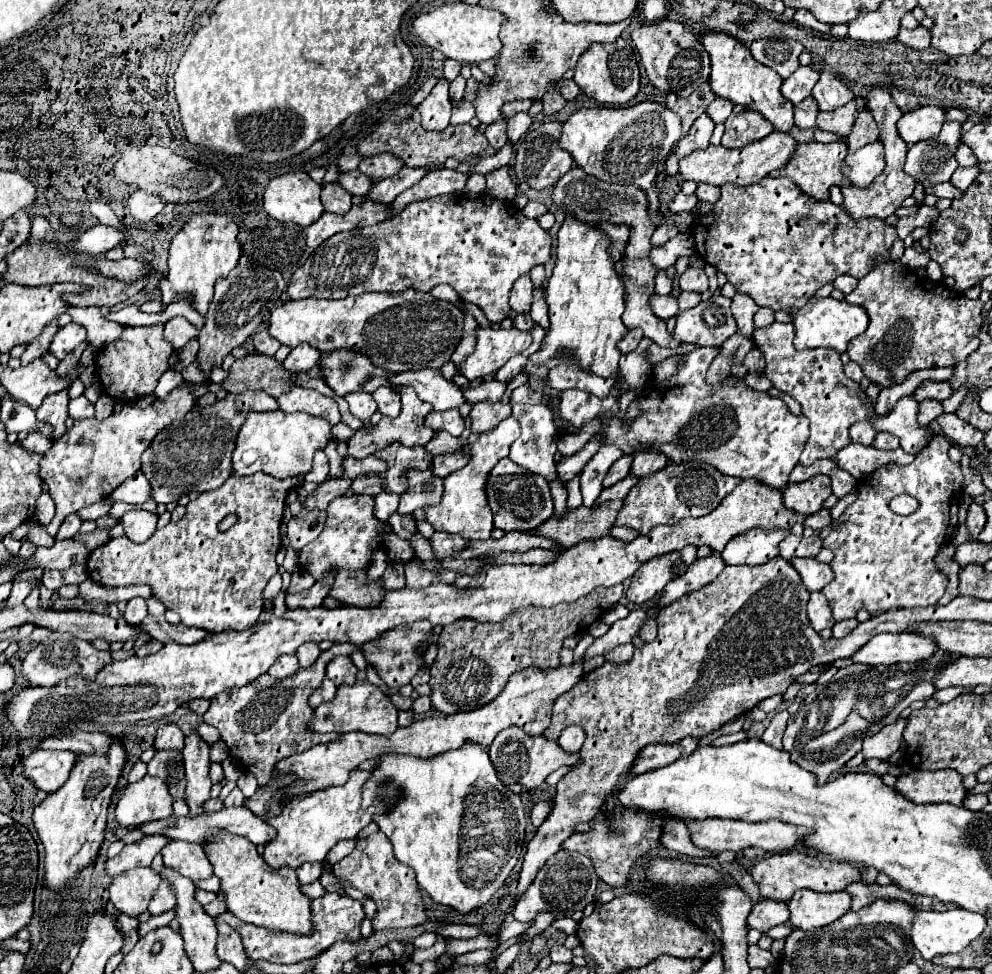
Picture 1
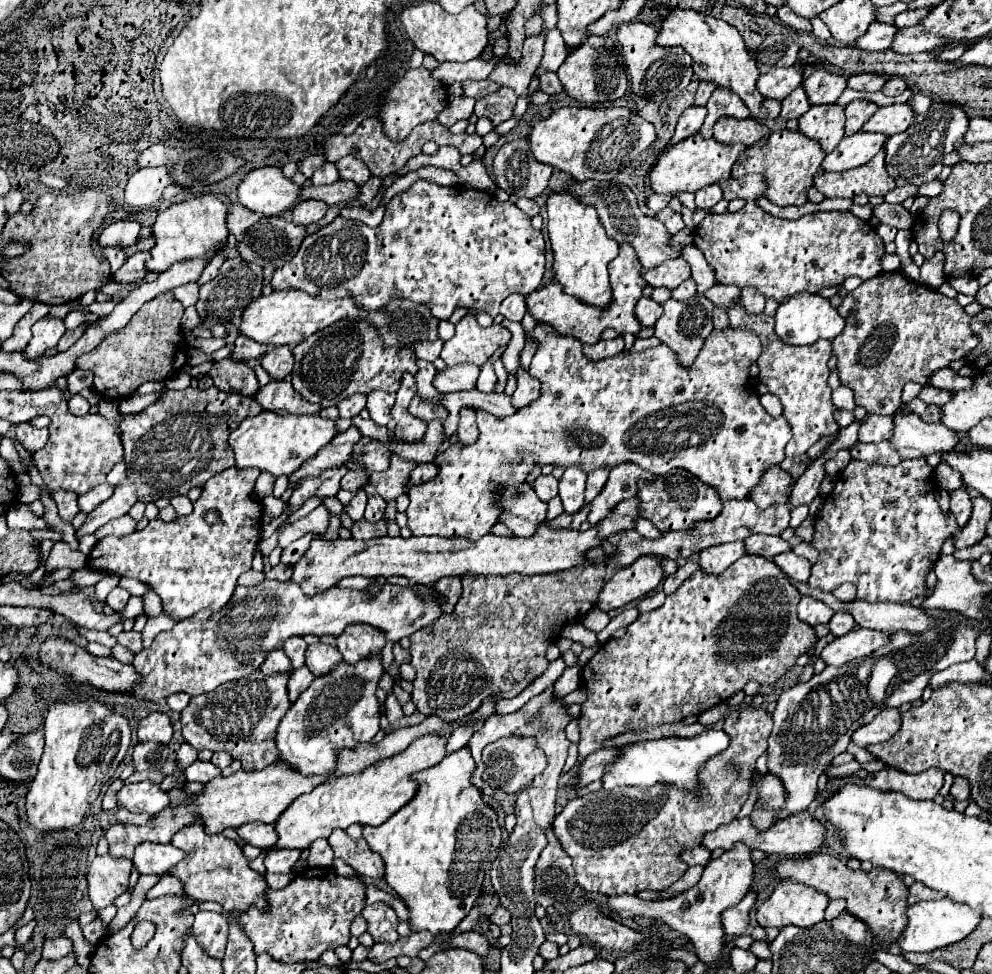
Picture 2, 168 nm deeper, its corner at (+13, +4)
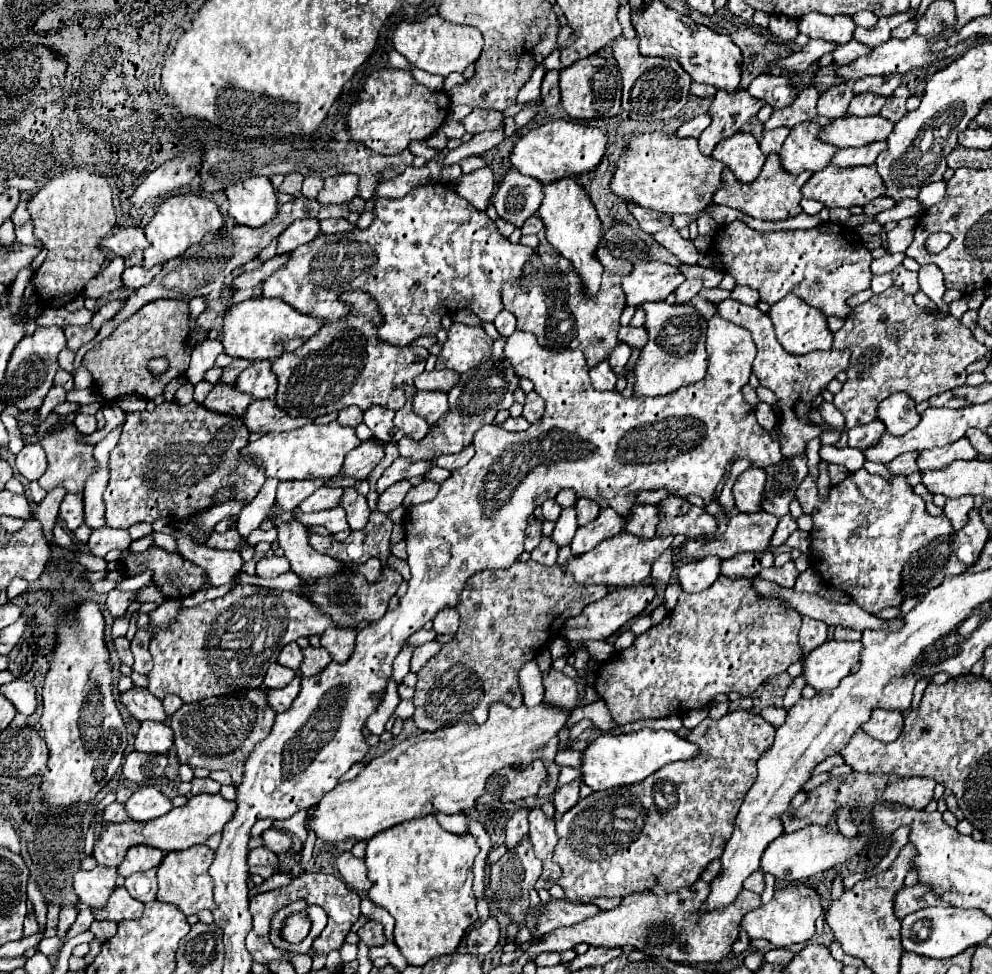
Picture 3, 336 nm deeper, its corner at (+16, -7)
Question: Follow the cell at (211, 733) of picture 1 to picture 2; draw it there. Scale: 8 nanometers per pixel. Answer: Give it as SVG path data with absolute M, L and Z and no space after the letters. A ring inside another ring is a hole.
M181 744L179 752L177 752L177 764L181 768L187 768L197 760L197 756L199 756L199 752L195 748L191 748L191 744Z

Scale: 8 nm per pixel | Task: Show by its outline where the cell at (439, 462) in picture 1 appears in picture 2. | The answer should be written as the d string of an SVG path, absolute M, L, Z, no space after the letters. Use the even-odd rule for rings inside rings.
M419 464L411 476L409 476L409 486L415 486L415 484L423 484L423 482L429 482L437 476L439 468L435 464Z

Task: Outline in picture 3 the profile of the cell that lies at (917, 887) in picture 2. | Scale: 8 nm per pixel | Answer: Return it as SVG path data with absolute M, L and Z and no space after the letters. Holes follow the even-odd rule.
M914 885L914 887L904 887L898 891L896 895L896 917L904 919L906 915L920 911L924 907L930 905L940 905L940 899L934 895L934 891L930 887L924 885Z

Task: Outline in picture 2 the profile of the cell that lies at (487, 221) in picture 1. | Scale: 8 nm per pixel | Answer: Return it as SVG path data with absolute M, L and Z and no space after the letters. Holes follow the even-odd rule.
M415 180L405 192L401 192L401 194L397 194L397 196L391 198L391 202L385 206L383 222L377 228L369 228L369 226L365 226L361 222L345 220L345 218L339 216L327 228L319 230L313 236L307 236L303 240L299 252L283 268L277 268L273 272L271 286L273 286L273 290L303 290L309 296L315 296L319 300L353 298L357 308L363 308L363 310L369 310L369 312L383 310L393 298L405 298L405 300L413 300L417 304L427 304L427 308L431 308L431 314L437 320L449 320L449 316L453 314L453 310L457 306L465 306L465 308L471 308L471 310L483 310L483 312L487 312L491 316L497 316L499 314L499 304L509 294L517 292L517 294L527 296L529 292L537 290L541 286L543 270L545 270L545 240L543 240L543 234L531 226L531 218L525 212L521 212L515 204L511 204L511 202L499 202L493 194L483 192L483 190L473 190L473 188L467 188L465 190L459 184L445 188L445 186L439 186L439 184L429 182L429 180Z

